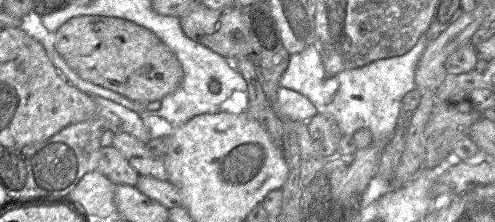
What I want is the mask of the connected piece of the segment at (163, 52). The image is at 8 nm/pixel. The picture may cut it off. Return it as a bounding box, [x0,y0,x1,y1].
[55,17,183,101]

